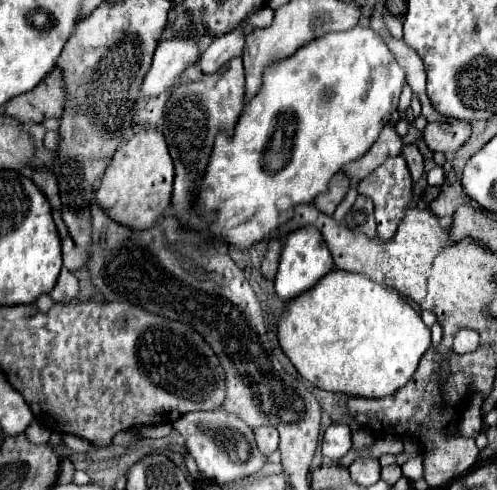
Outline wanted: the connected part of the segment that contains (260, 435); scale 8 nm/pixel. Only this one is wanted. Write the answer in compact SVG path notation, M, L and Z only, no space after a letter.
M258 427L256 431L256 445L262 455L270 455L278 449L278 431L274 427Z

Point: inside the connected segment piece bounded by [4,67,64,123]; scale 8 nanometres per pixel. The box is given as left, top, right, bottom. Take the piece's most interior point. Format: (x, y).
(47, 101)

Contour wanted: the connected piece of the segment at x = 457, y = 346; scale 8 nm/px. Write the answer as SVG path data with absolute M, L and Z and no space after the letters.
M462 329L462 333L458 333L458 337L454 339L454 353L470 353L480 345L480 337L476 331L468 331Z

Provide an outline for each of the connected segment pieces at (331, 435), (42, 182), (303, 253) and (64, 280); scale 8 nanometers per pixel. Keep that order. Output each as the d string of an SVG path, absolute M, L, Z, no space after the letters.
M330 425L324 433L322 455L332 463L338 463L352 449L352 433L348 425Z
M34 169L32 173L32 181L40 187L40 191L48 197L50 205L52 205L52 217L54 217L54 223L58 227L58 233L60 237L66 237L68 235L68 229L62 221L62 215L60 215L60 195L58 195L58 185L56 185L56 177L48 171L48 169Z
M312 225L298 227L296 231L288 233L288 239L284 243L280 265L278 265L278 273L276 273L276 279L274 279L276 293L278 293L278 297L282 301L288 301L288 299L308 291L310 287L314 287L332 269L334 269L334 261L332 261L332 255L328 251L320 231L316 227L312 227Z
M62 267L60 277L58 277L58 283L50 291L50 297L56 303L66 303L66 301L72 301L76 295L78 295L78 279L68 269Z

